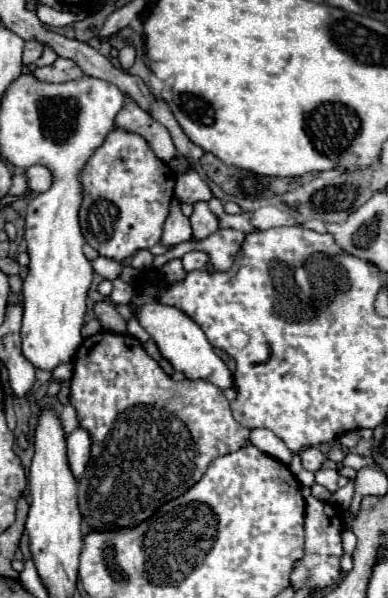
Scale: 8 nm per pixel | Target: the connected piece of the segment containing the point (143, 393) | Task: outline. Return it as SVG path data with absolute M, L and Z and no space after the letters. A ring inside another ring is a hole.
M102 331L98 341L84 341L76 353L70 405L76 409L78 423L92 439L88 467L78 481L78 507L86 531L114 531L136 527L152 517L162 505L184 495L196 485L208 463L220 455L238 451L248 443L250 431L240 425L230 413L230 401L222 389L202 379L174 381L164 369L144 351L140 341L132 335Z

